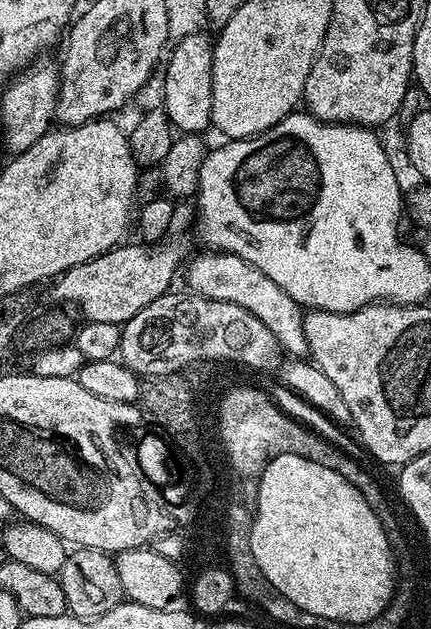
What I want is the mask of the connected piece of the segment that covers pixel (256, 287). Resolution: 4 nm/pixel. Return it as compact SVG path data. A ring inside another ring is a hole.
M201 251L201 254L195 257L188 262L189 293L246 308L275 335L280 348L286 354L289 352L290 358L301 359L308 354L306 336L303 335L302 306L293 302L291 295L287 295L287 291L283 291L279 283L271 283L271 279L267 279L267 275L259 271L259 267L251 267L251 263L247 263L247 259L239 259L239 255Z

